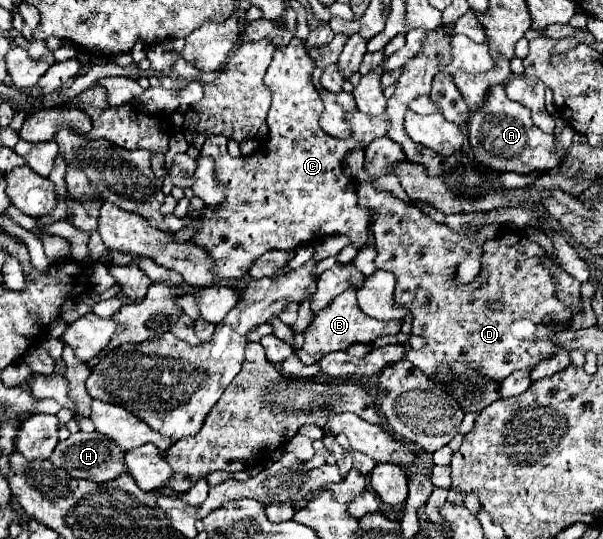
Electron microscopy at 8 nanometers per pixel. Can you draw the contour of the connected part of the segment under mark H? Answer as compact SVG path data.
M74 433L70 435L68 439L60 441L50 457L50 461L56 465L56 467L62 467L68 471L70 477L76 477L76 479L88 479L88 481L94 481L94 483L106 483L106 481L112 481L116 479L120 473L124 473L124 453L122 449L114 443L114 441L108 441L104 437L100 437L100 433Z

